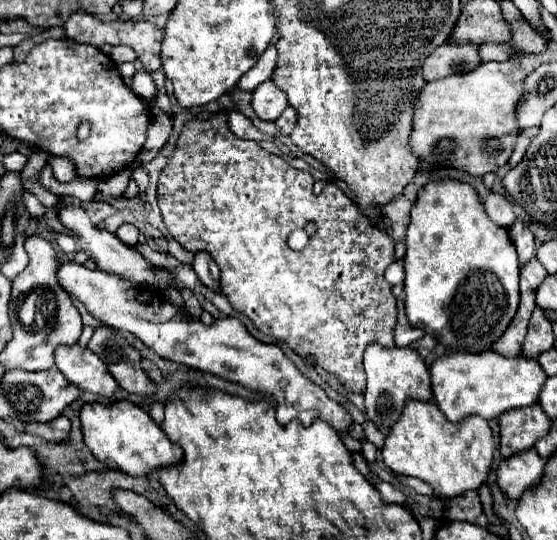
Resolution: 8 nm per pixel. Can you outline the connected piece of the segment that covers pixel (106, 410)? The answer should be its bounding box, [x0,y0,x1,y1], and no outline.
[81,400,183,476]

